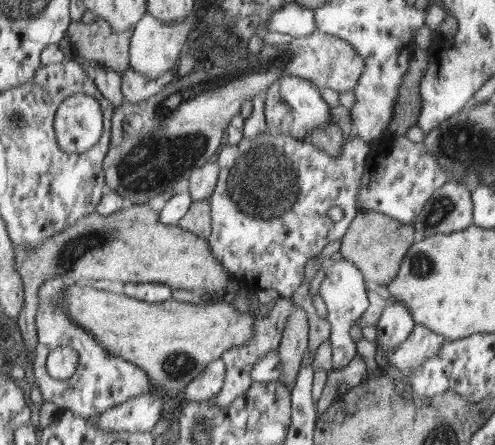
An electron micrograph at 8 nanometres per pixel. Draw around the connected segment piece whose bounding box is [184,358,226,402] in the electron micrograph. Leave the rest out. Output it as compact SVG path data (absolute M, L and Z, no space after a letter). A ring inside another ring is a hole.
M222 358L211 363L184 389L184 402L208 400L216 396L226 379L226 366Z

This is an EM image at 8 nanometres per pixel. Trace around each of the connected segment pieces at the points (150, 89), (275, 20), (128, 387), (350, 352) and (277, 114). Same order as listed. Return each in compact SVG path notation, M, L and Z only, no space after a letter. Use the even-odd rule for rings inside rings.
M129 64L121 73L122 84L121 91L125 96L125 102L130 104L140 104L151 96L158 95L168 82L172 82L174 78L174 70L165 72L162 76L150 80L143 73L136 72Z
M292 2L276 9L265 23L267 33L278 32L301 38L316 31L314 10Z
M59 277L44 282L39 291L39 313L35 316L37 330L36 358L34 364L35 383L40 386L41 394L47 401L59 406L60 410L68 409L76 416L100 416L102 412L126 403L128 399L147 393L151 388L150 378L138 365L123 360L123 357L114 356L108 352L92 332L86 332L72 320L72 316L63 310L59 304L63 292L67 291L67 282ZM56 348L72 348L79 357L77 368L70 379L64 381L53 380L52 374L47 372L47 358Z
M344 258L329 261L326 264L326 276L320 284L320 296L325 302L327 320L331 326L329 340L332 346L332 371L343 370L357 354L356 343L350 336L350 329L360 320L369 308L368 294L365 290L363 275L360 270Z
M282 76L270 84L265 91L264 116L270 134L288 135L305 142L310 140L310 136L306 138L310 132L332 123L330 104L322 97L322 90L297 76Z

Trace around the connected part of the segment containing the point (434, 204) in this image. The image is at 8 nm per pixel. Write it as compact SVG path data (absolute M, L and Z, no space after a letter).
M448 181L430 196L414 219L416 241L464 231L473 225L471 191L461 182Z

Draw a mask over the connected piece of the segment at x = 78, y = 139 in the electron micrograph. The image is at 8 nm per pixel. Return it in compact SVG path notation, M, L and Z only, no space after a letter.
M76 92L62 102L55 116L55 132L60 148L83 153L92 148L103 131L103 114L98 100Z

